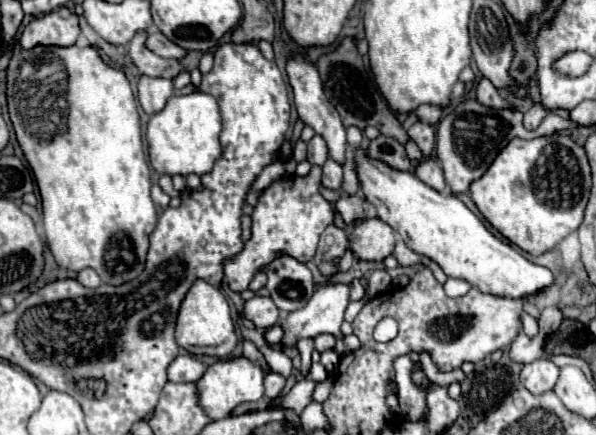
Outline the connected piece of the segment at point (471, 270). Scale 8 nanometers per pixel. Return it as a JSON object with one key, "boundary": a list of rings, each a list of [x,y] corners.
{"boundary":[[[364,150],[356,154],[356,172],[366,200],[378,210],[378,218],[390,224],[410,250],[434,260],[446,276],[462,278],[480,292],[506,298],[530,298],[556,282],[546,266],[530,262],[512,244],[496,238],[454,194],[436,192],[412,172],[400,172],[372,160]]]}

